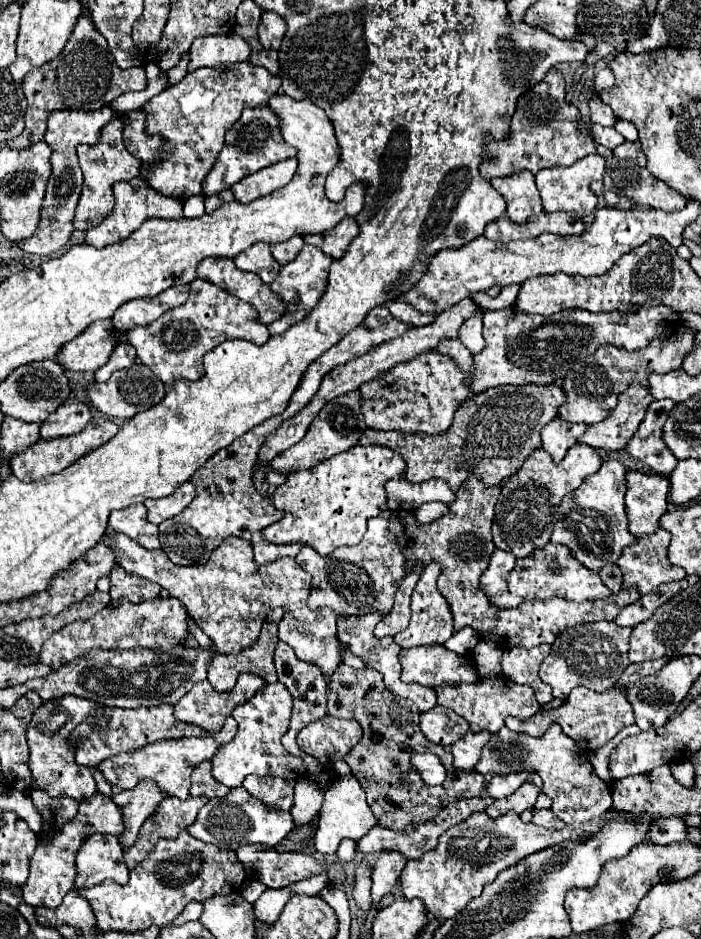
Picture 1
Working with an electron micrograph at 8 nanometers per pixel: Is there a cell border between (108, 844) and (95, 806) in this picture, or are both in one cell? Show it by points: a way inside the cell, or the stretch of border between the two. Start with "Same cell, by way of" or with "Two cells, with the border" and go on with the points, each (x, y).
Two cells, with the border (75, 888), (75, 852), (80, 848), (82, 841), (87, 836), (93, 835), (94, 833), (112, 834), (117, 836)

